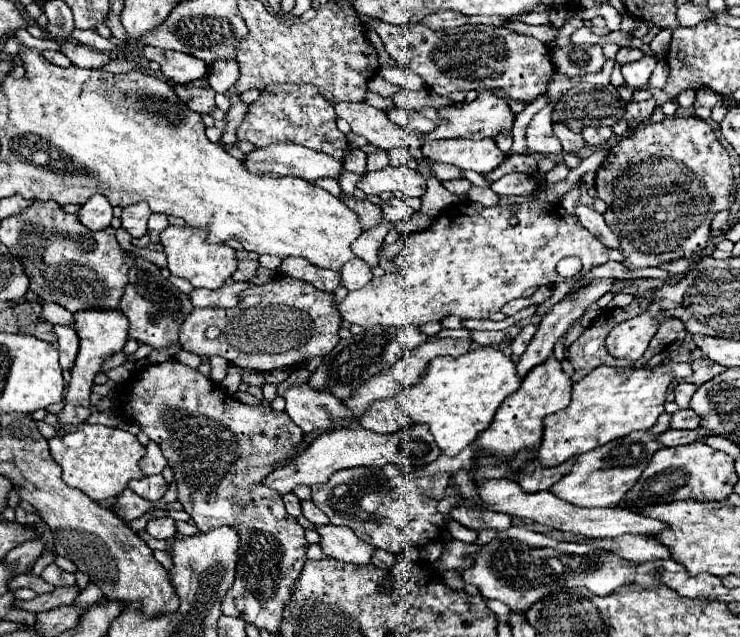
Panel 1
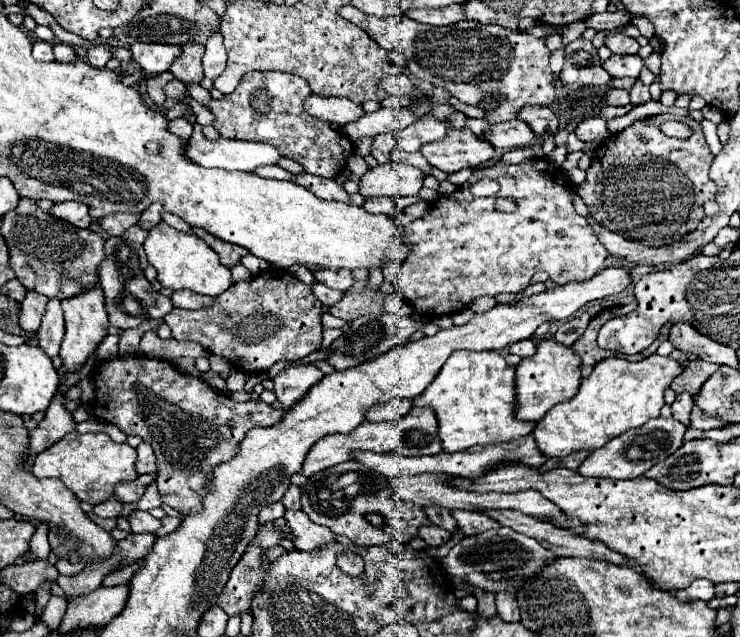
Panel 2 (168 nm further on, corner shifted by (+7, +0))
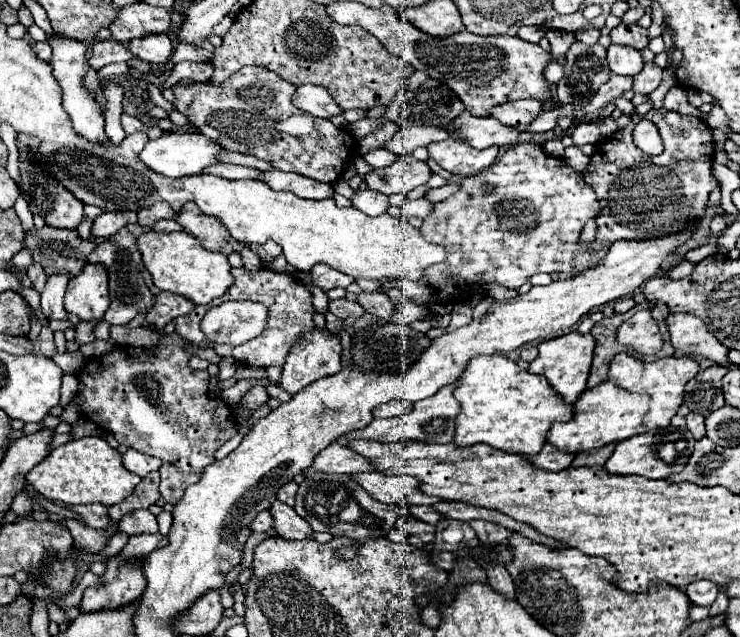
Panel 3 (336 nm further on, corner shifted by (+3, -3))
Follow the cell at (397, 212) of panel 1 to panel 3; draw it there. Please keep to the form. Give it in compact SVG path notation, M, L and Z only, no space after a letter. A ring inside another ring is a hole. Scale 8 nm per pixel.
M364 189L364 191L356 191L356 195L352 197L352 205L366 215L382 215L388 209L388 197L382 193Z

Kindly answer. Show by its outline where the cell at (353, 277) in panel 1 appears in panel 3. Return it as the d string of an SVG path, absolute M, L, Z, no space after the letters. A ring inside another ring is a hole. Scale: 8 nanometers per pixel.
M318 263L314 265L314 269L310 269L312 273L312 281L316 287L328 291L328 289L334 289L334 287L348 287L350 283L354 283L352 277L348 277L346 273L338 271L338 269L332 269L324 263Z

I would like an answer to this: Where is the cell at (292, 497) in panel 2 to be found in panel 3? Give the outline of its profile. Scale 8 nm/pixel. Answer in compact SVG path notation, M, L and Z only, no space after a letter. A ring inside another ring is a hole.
M290 481L290 483L282 485L282 489L278 489L276 497L278 497L280 501L284 501L286 505L294 505L294 495L296 495L296 491L298 491L298 483L296 483L296 481Z

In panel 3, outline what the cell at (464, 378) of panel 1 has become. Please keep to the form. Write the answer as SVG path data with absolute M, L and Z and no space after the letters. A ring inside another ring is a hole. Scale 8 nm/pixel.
M480 355L474 357L464 373L460 375L460 385L454 391L456 399L462 403L462 413L456 419L456 437L454 443L460 447L486 443L490 447L514 453L514 455L536 455L544 443L546 435L554 421L570 421L574 417L574 407L564 403L564 399L546 383L546 377L532 375L520 369L512 359L506 355Z

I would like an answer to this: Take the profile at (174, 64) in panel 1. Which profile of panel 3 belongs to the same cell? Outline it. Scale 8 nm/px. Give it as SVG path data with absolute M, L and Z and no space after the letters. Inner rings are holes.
M146 35L138 37L128 43L128 49L142 61L148 61L150 65L164 65L172 55L172 41L168 35Z

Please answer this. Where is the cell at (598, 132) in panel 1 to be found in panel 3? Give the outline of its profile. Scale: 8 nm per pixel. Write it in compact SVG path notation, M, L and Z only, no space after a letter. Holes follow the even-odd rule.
M578 123L572 131L572 139L574 139L574 145L586 145L586 143L598 143L602 139L600 135L600 129L598 125L594 123Z

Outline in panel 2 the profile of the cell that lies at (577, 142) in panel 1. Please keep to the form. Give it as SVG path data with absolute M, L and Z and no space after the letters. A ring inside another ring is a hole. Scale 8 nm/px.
M528 106L518 114L518 118L524 120L544 140L550 136L556 136L560 132L558 118L550 108L530 108Z

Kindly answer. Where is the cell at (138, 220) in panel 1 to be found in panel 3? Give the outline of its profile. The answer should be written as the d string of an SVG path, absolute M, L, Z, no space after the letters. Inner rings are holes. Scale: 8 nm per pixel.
M114 211L114 213L102 213L94 219L92 223L92 237L110 237L114 235L120 227L128 223L136 223L136 213L134 211Z

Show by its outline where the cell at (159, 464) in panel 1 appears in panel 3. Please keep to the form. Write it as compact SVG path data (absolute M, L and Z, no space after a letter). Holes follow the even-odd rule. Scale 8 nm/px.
M128 449L124 453L124 467L128 471L140 475L140 477L146 477L150 471L158 471L160 465L162 465L160 459L150 457L150 455L144 455L144 453L136 451L136 449Z

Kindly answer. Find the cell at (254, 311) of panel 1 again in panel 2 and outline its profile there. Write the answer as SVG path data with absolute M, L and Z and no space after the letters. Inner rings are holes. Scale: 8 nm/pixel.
M270 268L246 282L232 284L210 308L174 308L164 322L176 340L194 340L212 354L224 356L234 368L250 374L266 372L280 360L300 360L322 344L322 304L314 298L310 286L280 268Z

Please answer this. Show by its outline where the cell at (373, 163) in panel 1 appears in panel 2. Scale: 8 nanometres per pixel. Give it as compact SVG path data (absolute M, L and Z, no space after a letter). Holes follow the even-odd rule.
M352 154L350 158L348 158L348 164L346 164L350 170L352 170L352 174L356 176L356 178L360 178L370 166L366 164L366 160L362 158L362 156L358 156L358 154Z

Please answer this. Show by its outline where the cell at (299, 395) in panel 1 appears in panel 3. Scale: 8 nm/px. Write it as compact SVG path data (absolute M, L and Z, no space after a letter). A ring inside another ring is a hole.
M312 329L310 333L304 333L304 337L298 339L298 343L290 349L288 357L286 357L286 363L284 363L284 371L282 371L282 377L280 377L280 387L286 389L288 393L298 393L300 389L304 389L306 385L326 377L326 375L334 375L342 369L340 365L340 353L342 353L342 347L340 347L340 339L336 335L332 335L328 329Z

